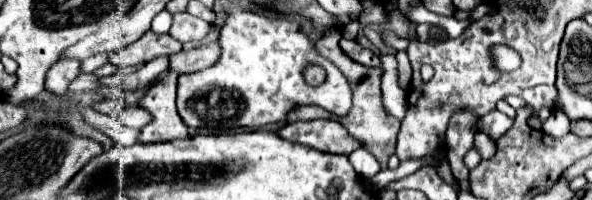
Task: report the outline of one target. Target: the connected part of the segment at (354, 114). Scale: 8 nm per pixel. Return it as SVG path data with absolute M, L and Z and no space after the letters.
M335 28L331 32L327 32L325 36L321 36L315 46L319 50L319 54L323 54L325 58L329 58L349 80L351 90L353 90L353 108L349 110L347 116L339 118L331 112L325 112L323 108L317 106L299 106L295 110L289 112L287 120L295 122L295 120L313 120L313 118L329 118L329 120L337 120L341 122L357 140L361 140L365 144L365 148L381 162L383 168L387 168L387 158L395 152L395 138L399 132L399 120L391 114L387 114L387 110L383 108L383 100L381 100L381 76L383 70L381 68L369 68L363 66L359 62L353 62L341 48L339 48L339 40L341 40L341 28Z

